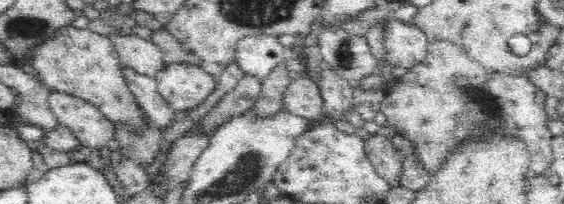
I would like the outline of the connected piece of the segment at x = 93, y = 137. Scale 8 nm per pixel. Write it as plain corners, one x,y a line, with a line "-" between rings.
50,89
48,102
60,125
72,129
88,147
94,149
114,141
116,124
106,119
93,102
54,89

